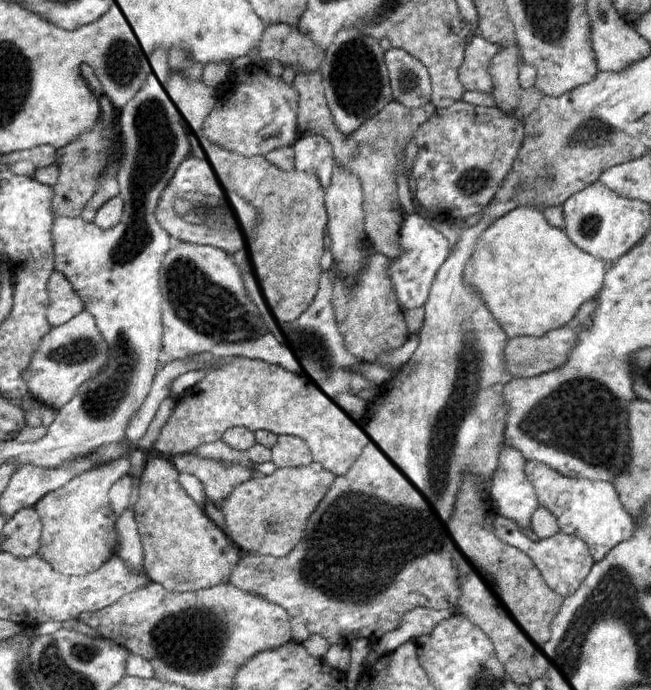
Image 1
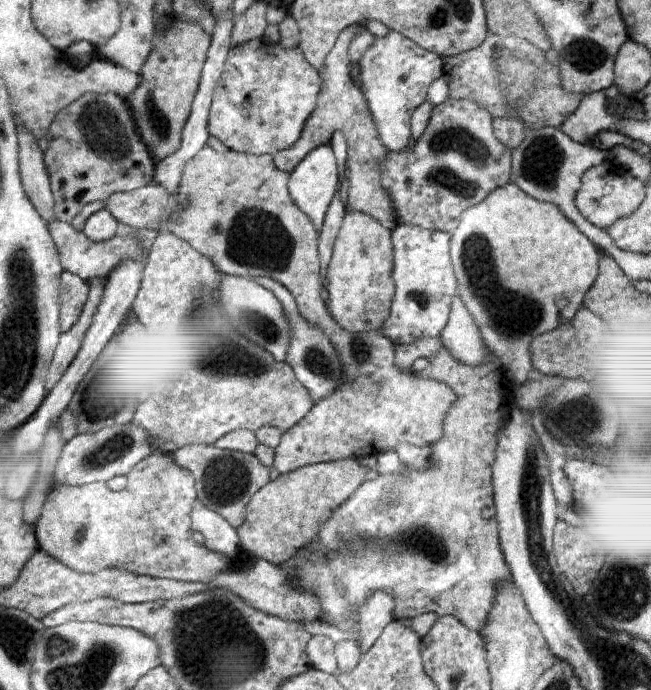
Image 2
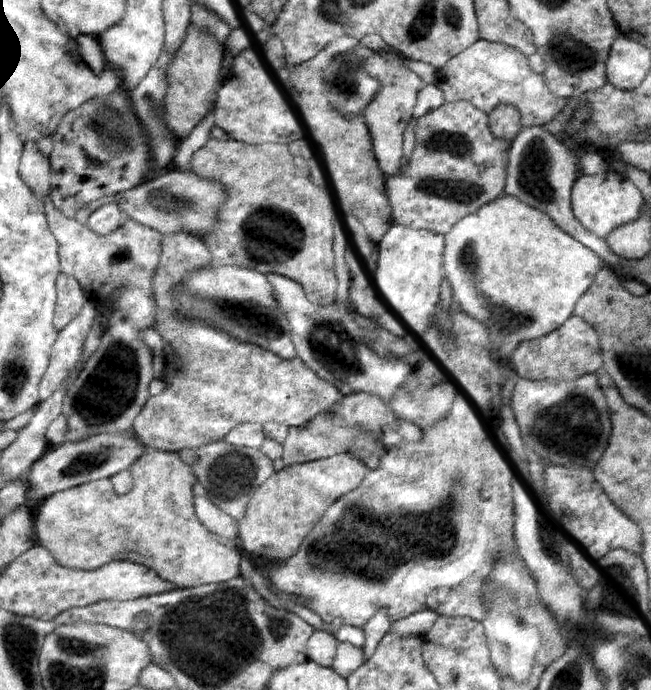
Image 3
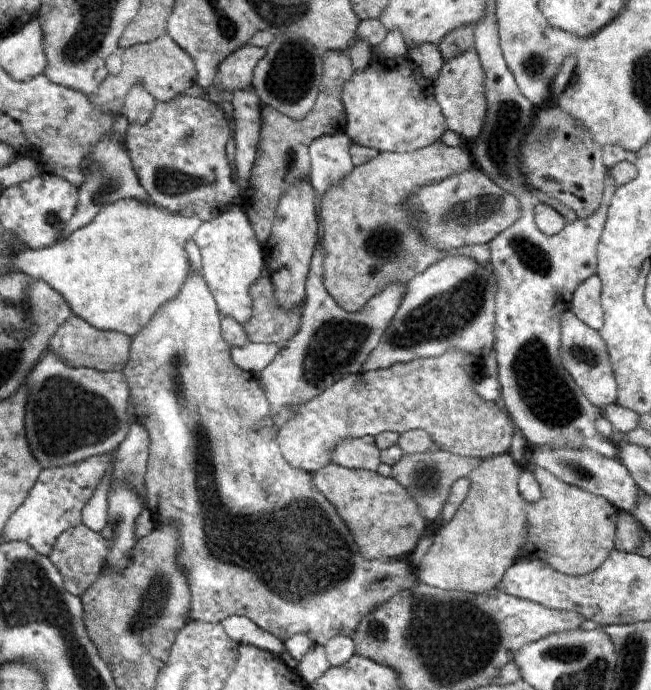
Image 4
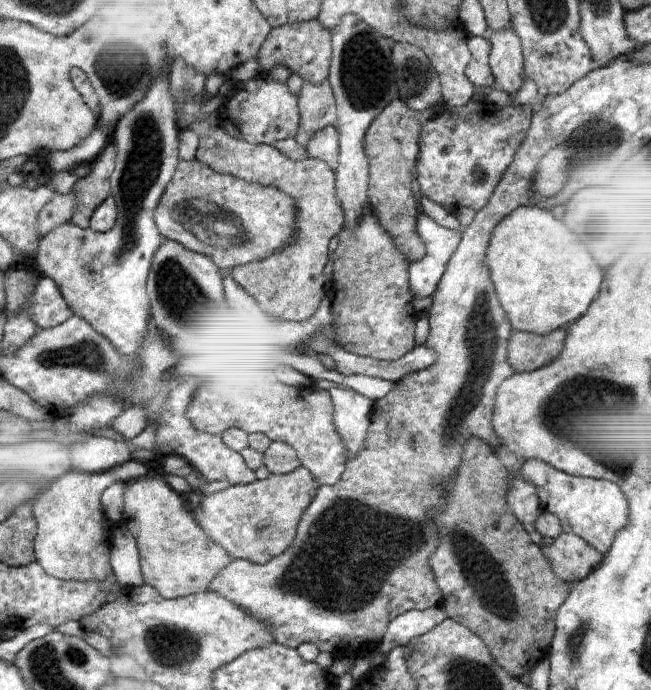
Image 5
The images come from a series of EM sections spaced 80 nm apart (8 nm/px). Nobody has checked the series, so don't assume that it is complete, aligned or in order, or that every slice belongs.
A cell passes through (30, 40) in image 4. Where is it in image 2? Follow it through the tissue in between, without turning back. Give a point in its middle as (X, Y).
(634, 69)

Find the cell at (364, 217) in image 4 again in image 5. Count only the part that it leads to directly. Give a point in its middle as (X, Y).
(290, 284)

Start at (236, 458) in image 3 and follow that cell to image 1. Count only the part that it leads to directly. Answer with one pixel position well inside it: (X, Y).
(219, 479)

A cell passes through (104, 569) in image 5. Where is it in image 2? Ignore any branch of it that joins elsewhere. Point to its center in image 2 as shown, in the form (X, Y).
(147, 529)

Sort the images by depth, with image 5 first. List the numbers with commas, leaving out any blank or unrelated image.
5, 1, 4, 3, 2

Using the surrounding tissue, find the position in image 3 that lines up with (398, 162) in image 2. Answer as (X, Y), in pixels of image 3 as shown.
(386, 170)

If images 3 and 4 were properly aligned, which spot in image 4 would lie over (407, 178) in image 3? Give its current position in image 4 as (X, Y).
(232, 171)

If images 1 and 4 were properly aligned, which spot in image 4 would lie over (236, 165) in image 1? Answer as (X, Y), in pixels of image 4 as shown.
(406, 160)

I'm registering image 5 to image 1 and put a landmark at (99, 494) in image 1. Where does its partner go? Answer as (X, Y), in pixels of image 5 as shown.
(95, 497)

